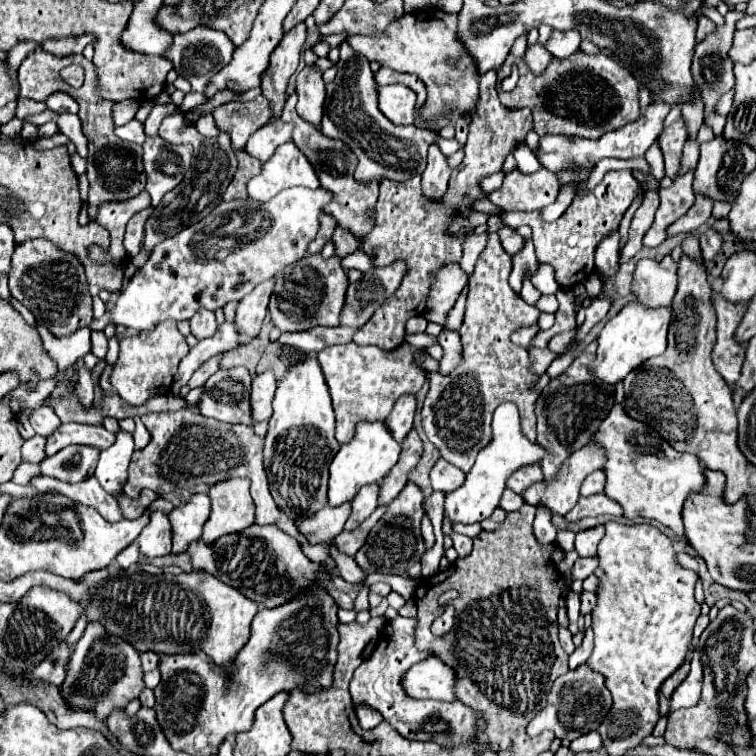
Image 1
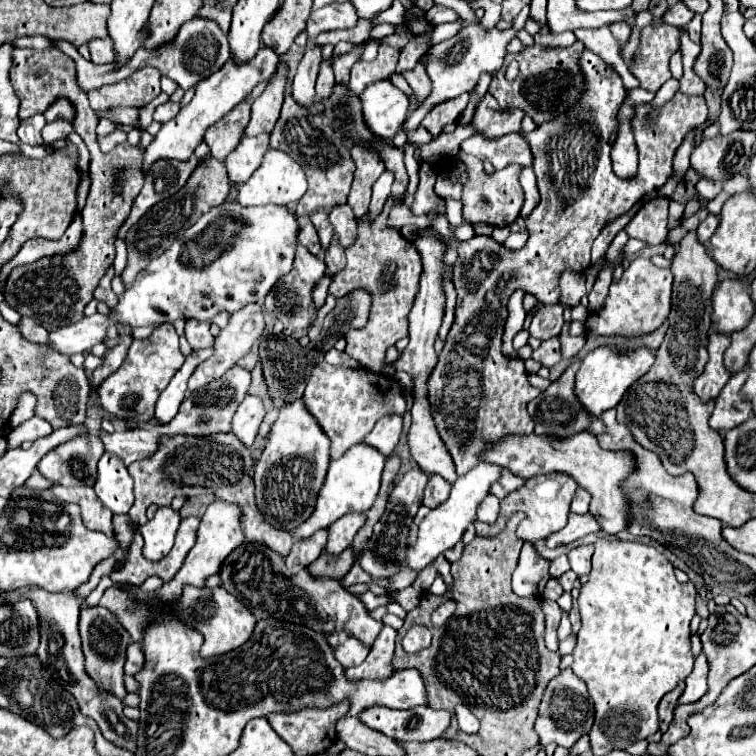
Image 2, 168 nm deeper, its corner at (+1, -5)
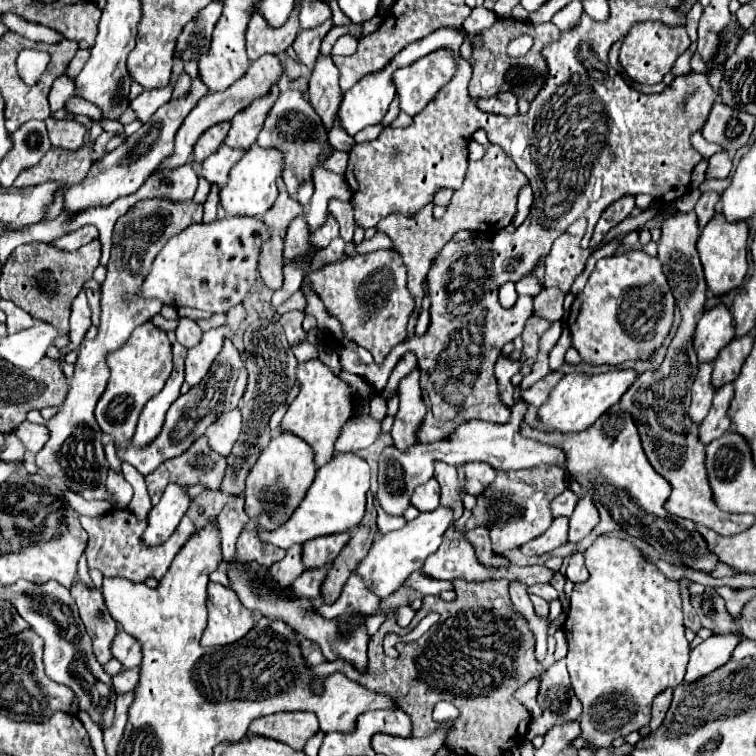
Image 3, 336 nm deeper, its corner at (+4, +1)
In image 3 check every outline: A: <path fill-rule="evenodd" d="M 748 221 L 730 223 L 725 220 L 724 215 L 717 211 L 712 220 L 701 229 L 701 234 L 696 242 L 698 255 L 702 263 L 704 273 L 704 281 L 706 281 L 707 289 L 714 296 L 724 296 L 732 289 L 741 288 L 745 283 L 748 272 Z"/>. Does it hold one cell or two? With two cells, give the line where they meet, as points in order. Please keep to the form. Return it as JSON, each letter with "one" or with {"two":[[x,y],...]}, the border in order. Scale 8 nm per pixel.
{"A":"one"}

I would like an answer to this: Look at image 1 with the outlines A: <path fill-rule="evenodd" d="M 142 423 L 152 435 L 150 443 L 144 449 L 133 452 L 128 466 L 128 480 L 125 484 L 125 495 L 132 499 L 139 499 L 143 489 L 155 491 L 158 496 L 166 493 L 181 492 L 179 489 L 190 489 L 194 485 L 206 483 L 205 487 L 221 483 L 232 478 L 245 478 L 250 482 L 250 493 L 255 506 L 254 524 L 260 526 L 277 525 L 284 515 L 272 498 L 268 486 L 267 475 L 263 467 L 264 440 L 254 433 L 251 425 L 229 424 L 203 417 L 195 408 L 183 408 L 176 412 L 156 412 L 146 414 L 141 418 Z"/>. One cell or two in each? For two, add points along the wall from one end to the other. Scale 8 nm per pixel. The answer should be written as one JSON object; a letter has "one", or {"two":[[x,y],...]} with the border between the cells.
{"A":"one"}

